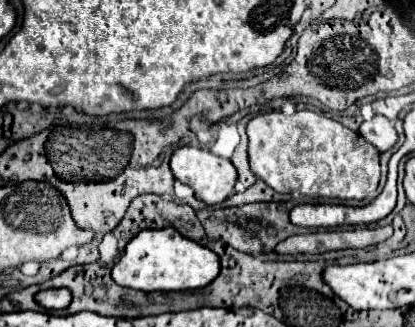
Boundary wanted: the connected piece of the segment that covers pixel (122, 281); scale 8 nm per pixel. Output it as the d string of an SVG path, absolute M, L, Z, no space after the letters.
M175 228L143 230L125 248L121 258L113 266L113 280L119 286L143 290L143 292L175 292L175 290L195 290L205 288L219 276L219 256L181 236Z

